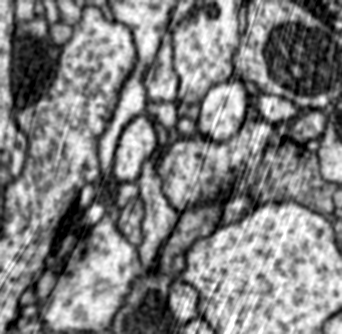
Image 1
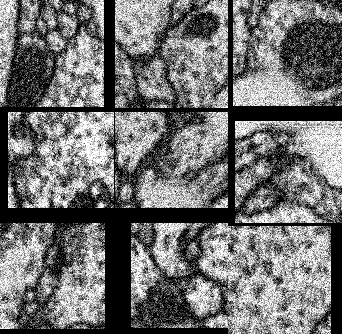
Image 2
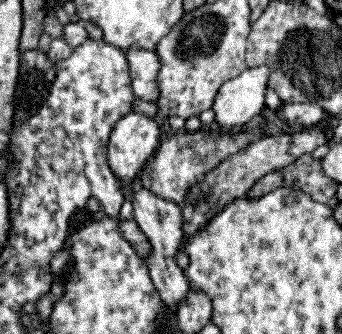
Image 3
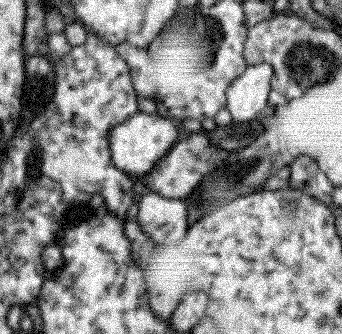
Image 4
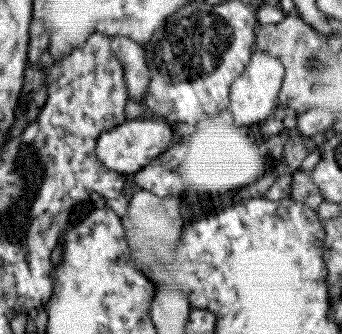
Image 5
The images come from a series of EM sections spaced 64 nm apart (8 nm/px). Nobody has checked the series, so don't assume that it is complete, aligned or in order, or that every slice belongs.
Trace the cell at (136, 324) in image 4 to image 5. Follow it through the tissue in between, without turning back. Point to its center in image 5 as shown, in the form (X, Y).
(100, 304)

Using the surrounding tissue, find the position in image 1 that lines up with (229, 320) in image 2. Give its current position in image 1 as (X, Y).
(236, 321)

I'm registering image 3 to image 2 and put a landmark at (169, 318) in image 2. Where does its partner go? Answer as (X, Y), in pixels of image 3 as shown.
(164, 332)

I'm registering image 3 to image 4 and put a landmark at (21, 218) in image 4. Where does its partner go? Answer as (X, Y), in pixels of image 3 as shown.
(33, 225)

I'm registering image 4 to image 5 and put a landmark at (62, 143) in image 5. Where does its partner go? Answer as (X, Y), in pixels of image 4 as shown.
(69, 135)

